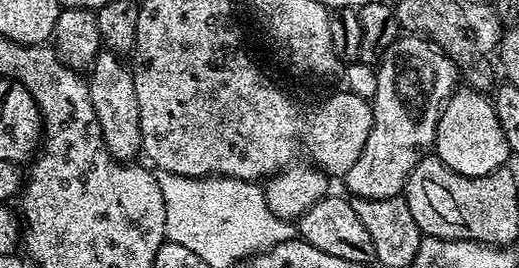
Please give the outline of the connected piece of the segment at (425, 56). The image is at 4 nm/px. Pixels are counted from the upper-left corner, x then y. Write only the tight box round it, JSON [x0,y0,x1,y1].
[344,37,460,200]

